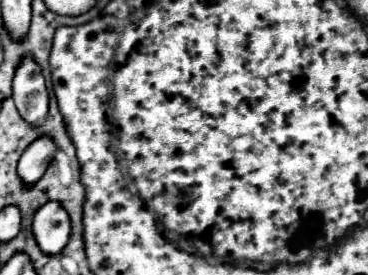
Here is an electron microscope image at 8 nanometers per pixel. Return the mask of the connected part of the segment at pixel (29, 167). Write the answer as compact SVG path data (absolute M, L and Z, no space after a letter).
M39 137L25 149L17 165L17 175L25 189L33 187L43 177L55 151L55 143L49 137Z

